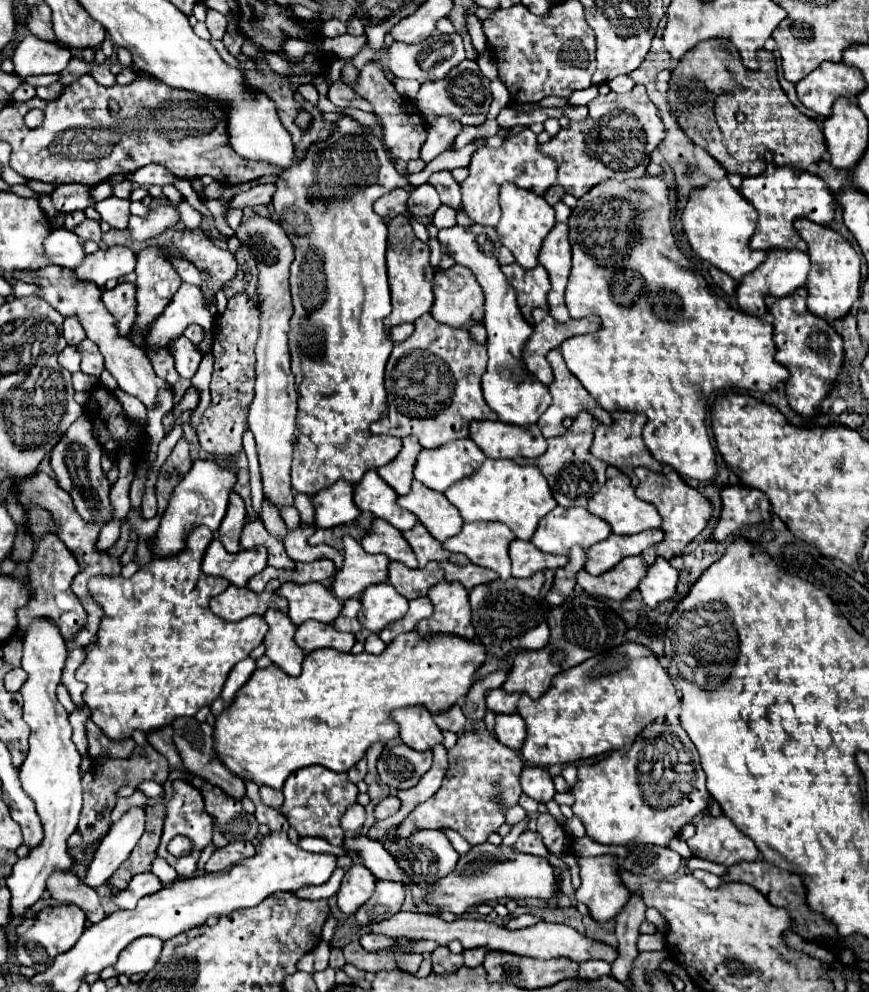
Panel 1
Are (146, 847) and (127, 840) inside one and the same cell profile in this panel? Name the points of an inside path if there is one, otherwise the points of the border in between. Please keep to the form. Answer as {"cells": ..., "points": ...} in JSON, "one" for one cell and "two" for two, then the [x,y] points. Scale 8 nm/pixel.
{"cells":"two","points":[[108,883],[111,876],[119,869],[119,866],[129,858],[133,848],[137,846],[137,842],[139,842],[144,834],[146,807]]}

